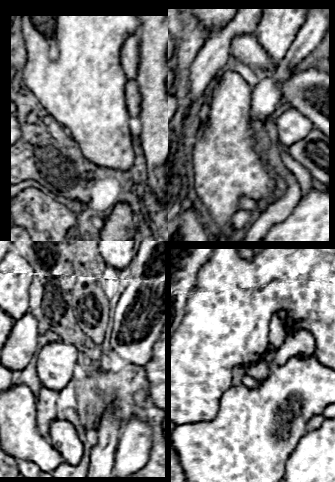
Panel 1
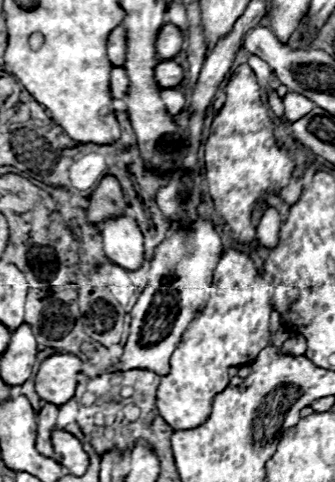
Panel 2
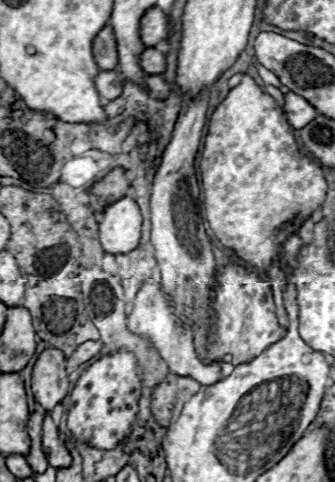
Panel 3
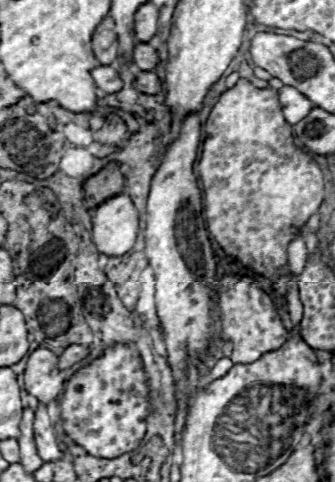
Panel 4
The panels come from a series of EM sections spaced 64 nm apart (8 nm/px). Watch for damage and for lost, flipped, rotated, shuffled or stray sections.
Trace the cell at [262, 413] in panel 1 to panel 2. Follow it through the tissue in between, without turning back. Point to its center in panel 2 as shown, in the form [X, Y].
[227, 464]

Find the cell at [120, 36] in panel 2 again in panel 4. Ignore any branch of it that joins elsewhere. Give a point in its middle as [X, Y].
[105, 45]

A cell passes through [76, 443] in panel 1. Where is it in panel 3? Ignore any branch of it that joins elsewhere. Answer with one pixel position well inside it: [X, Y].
[58, 456]

